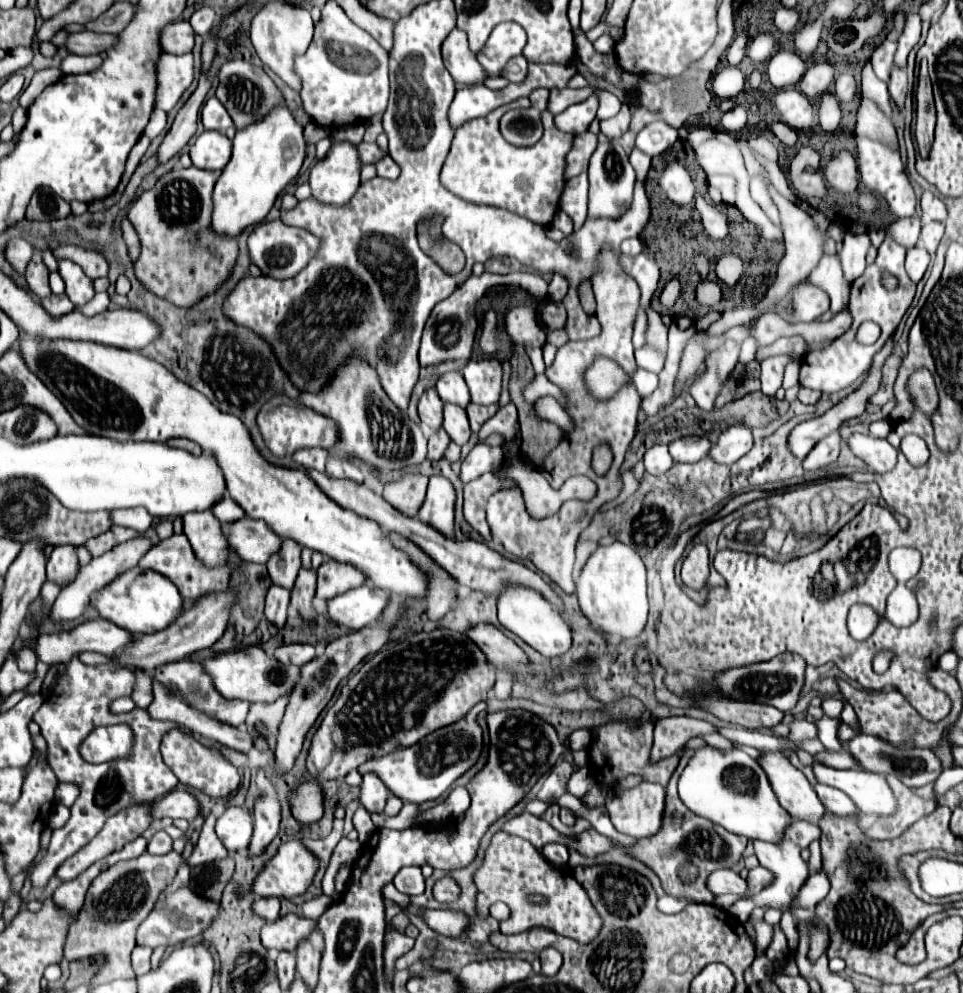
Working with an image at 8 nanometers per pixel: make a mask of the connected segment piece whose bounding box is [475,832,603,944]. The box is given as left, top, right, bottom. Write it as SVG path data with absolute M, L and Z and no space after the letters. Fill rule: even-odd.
M497 832L487 848L485 860L481 868L475 872L475 884L479 890L477 908L479 914L487 914L493 902L505 902L511 910L509 919L502 921L503 934L521 934L531 928L547 928L555 934L573 938L581 944L589 944L589 940L597 938L597 932L603 928L603 920L599 912L593 908L587 892L577 884L577 880L565 872L555 870L547 860L543 860L535 846L519 836ZM539 892L549 898L547 906L533 906L527 902L527 894Z

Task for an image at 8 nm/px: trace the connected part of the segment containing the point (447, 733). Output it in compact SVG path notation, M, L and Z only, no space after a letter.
M475 706L469 716L459 720L457 724L439 728L437 732L425 736L425 740L419 740L417 744L409 748L397 748L385 756L373 758L365 764L361 764L359 774L373 772L381 778L381 782L401 800L405 802L427 802L439 798L463 772L467 772L479 758L483 748L483 734L477 724L477 714L481 712L479 706Z

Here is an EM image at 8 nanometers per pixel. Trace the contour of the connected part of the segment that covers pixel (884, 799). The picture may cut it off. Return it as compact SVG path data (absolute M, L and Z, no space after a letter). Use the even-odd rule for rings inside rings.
M821 762L813 764L813 774L817 782L843 790L863 814L889 816L895 812L897 802L881 774L865 770L837 770Z

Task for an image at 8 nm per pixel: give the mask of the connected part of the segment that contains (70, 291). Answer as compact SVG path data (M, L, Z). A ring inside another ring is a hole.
M59 260L59 274L63 276L65 280L65 286L67 286L67 296L77 304L77 306L83 306L87 304L95 292L93 292L93 280L89 280L85 276L85 272L81 270L81 266L69 262L69 260Z

